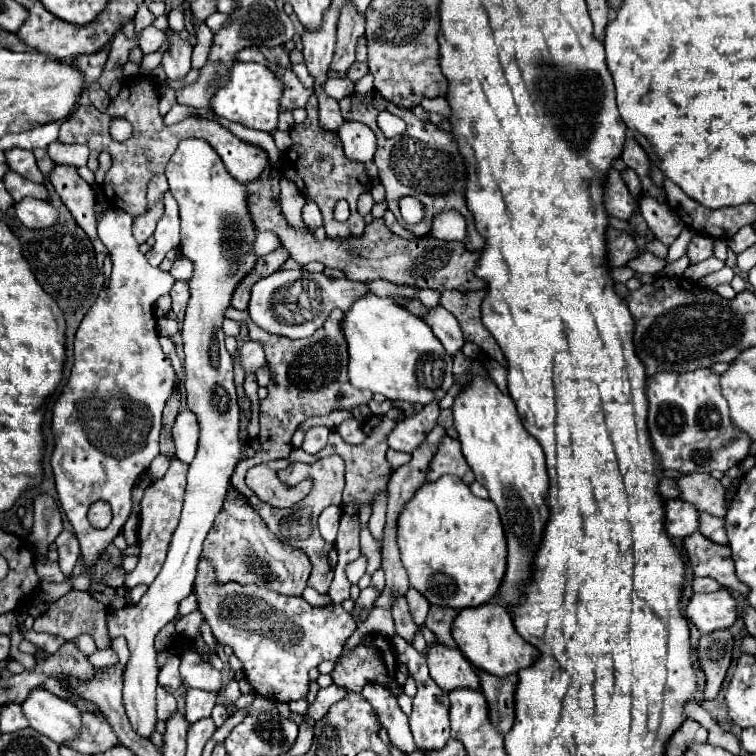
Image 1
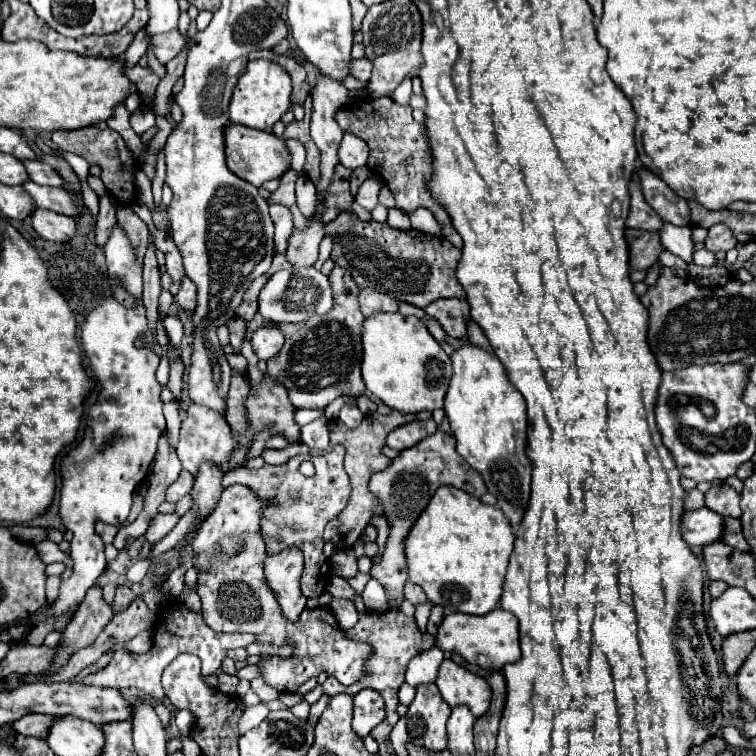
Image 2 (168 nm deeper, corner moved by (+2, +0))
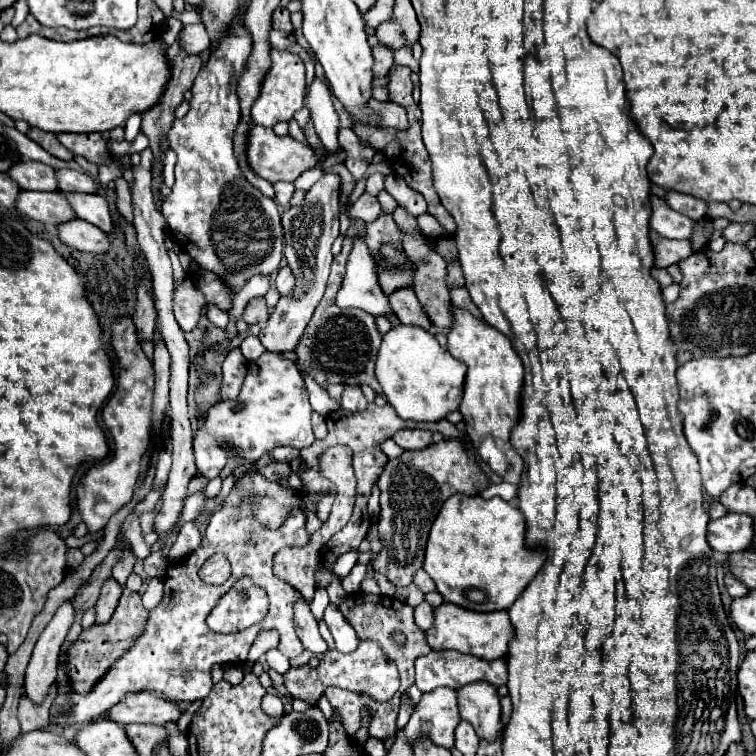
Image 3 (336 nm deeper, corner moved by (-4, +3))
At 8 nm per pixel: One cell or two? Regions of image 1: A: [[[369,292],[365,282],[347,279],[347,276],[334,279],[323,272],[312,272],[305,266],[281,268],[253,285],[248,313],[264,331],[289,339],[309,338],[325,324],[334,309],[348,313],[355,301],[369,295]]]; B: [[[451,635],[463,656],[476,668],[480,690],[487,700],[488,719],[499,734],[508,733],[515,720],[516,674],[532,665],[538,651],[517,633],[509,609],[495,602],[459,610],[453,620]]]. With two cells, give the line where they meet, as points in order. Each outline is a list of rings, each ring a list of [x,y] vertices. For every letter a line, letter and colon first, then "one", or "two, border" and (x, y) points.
A: one
B: two, border (476, 669), (479, 668), (495, 675), (515, 674)

